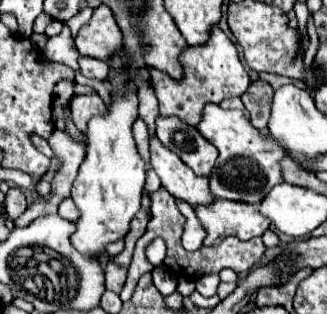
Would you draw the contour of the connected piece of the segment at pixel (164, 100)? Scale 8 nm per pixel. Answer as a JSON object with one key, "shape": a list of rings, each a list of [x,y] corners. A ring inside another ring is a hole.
{"shape":[[[215,25],[211,27],[211,35],[203,45],[187,45],[179,53],[179,65],[183,69],[183,77],[179,81],[171,79],[167,73],[149,67],[151,85],[155,89],[155,97],[159,101],[159,115],[175,115],[183,119],[187,125],[197,125],[201,119],[201,111],[205,103],[221,103],[229,97],[241,97],[249,87],[249,75],[239,61],[237,49],[231,39]]]}

